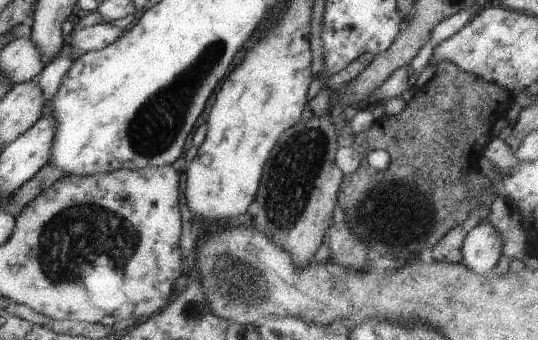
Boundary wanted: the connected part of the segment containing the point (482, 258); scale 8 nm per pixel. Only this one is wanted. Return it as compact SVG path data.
M491 222L477 224L463 240L462 264L473 273L485 273L494 270L503 253L501 233Z

